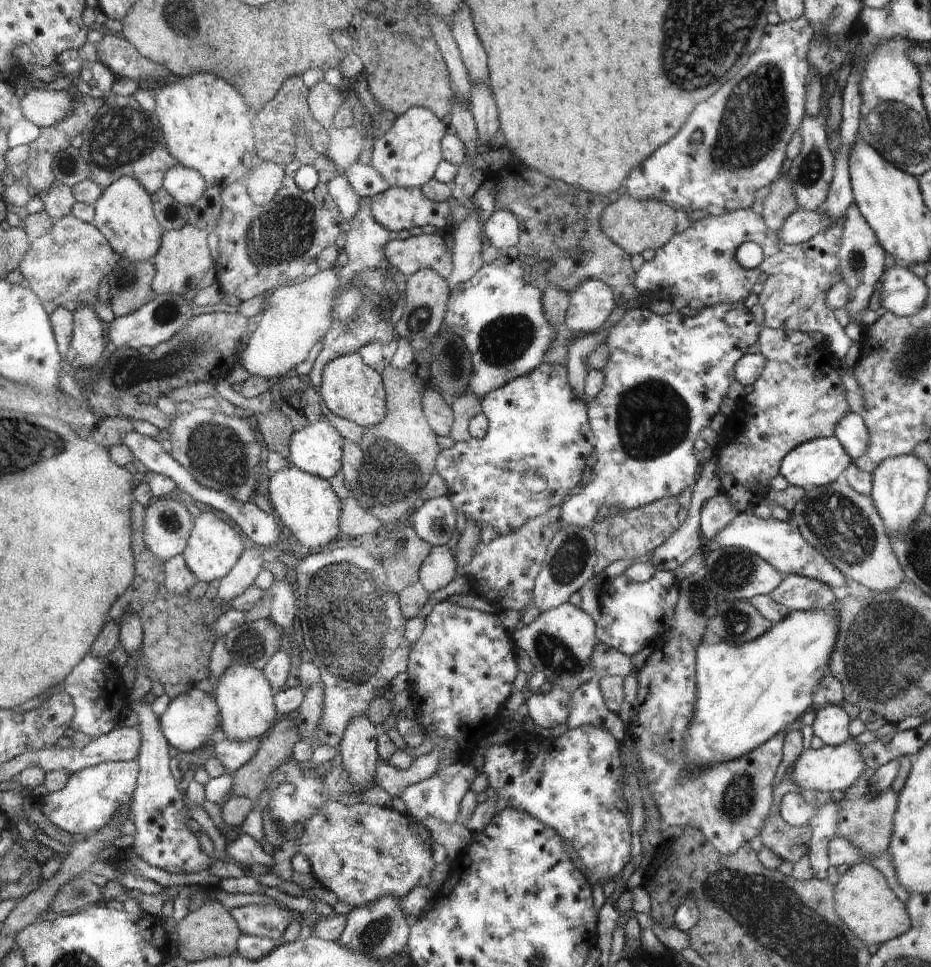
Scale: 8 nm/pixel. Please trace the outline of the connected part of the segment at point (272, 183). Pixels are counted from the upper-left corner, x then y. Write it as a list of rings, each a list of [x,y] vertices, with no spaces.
[[[261,162],[256,166],[255,171],[246,179],[248,197],[254,204],[266,204],[274,198],[278,188],[282,187],[284,172],[274,162]]]

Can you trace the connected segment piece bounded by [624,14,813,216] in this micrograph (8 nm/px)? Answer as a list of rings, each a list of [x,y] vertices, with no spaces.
[[[806,14],[794,21],[782,21],[776,25],[768,24],[761,38],[761,44],[756,52],[750,56],[748,64],[732,80],[728,80],[724,84],[724,88],[720,88],[720,92],[716,92],[716,96],[712,96],[712,100],[706,100],[704,104],[700,104],[700,108],[696,108],[696,116],[692,116],[692,120],[688,120],[688,128],[684,128],[684,132],[680,132],[680,136],[676,136],[676,140],[672,140],[672,144],[664,144],[664,148],[657,150],[651,159],[646,160],[646,162],[631,172],[624,184],[627,195],[634,197],[635,200],[661,199],[670,205],[671,208],[676,208],[676,211],[680,211],[683,214],[691,213],[695,210],[704,210],[710,215],[721,216],[734,210],[748,209],[748,206],[752,206],[758,188],[770,186],[778,178],[778,172],[780,172],[782,162],[785,162],[784,158],[786,158],[784,150],[786,150],[792,134],[798,130],[800,122],[803,122],[802,118],[805,118],[806,78],[808,78],[808,72],[810,72],[807,53],[810,51],[812,40],[811,21],[808,21]]]

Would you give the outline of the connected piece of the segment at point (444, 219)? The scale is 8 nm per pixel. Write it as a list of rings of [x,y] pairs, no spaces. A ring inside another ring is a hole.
[[[390,187],[385,192],[371,198],[371,214],[386,231],[394,234],[414,227],[423,227],[427,230],[444,228],[450,222],[451,206],[447,202],[436,203],[429,200],[422,189]]]

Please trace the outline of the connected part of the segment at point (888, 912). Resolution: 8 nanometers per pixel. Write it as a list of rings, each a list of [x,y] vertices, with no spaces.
[[[869,863],[852,865],[842,876],[836,889],[836,912],[844,925],[858,937],[868,943],[882,945],[904,935],[911,929],[911,918],[907,906],[900,901],[898,894],[887,884],[882,872]]]

